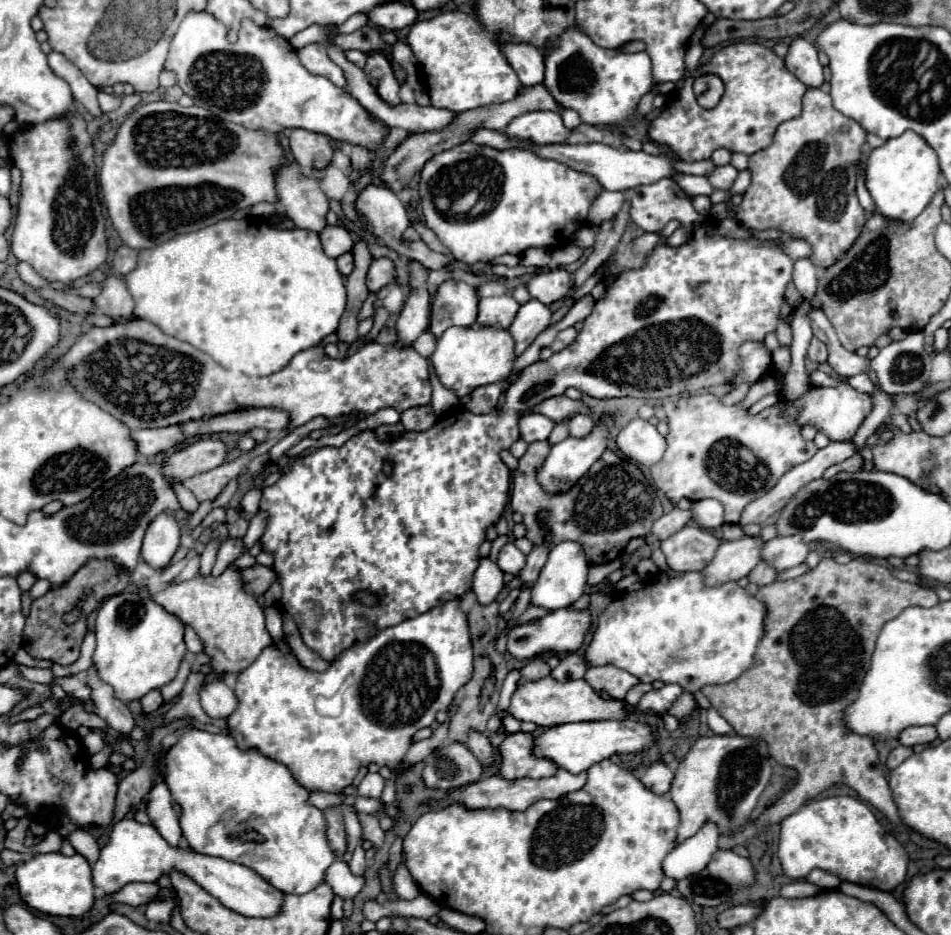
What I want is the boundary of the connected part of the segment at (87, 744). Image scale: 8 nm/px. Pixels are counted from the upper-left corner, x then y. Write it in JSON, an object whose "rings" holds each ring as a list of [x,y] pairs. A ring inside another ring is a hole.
{"rings":[[[89,731],[87,735],[85,735],[85,739],[83,739],[83,747],[87,749],[87,753],[97,753],[97,751],[101,751],[103,747],[107,745],[107,741],[99,735],[99,733],[95,733],[95,731]]]}

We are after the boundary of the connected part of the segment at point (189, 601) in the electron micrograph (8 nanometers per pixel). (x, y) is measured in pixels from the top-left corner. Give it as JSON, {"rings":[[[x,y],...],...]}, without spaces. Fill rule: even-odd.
{"rings":[[[233,565],[217,577],[195,575],[189,581],[171,581],[163,591],[153,593],[153,599],[197,631],[199,639],[205,643],[205,653],[213,659],[211,667],[219,677],[225,671],[243,671],[273,641],[265,629],[265,615],[257,597],[245,591],[241,569]]]}

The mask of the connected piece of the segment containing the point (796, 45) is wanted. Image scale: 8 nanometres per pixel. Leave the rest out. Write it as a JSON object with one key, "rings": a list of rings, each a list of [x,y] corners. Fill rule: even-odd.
{"rings":[[[797,37],[789,43],[789,51],[785,57],[785,67],[801,79],[807,87],[823,85],[823,67],[817,59],[817,47],[803,37]]]}

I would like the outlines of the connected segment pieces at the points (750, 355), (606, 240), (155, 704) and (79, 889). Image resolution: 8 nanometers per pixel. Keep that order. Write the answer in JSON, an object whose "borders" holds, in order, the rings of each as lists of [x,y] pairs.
{"borders":[[[[743,343],[739,349],[741,357],[741,371],[737,373],[733,383],[755,383],[765,377],[771,369],[771,353],[761,343]]],[[[625,201],[621,211],[613,219],[607,219],[607,221],[603,221],[597,227],[597,237],[595,237],[593,253],[589,255],[589,259],[573,275],[577,287],[581,287],[595,273],[595,269],[601,267],[603,261],[607,261],[613,255],[613,249],[619,243],[621,235],[625,233],[627,223],[629,223],[629,203]]],[[[153,689],[153,691],[145,693],[145,695],[139,699],[139,703],[141,703],[141,709],[143,709],[145,713],[157,711],[157,709],[161,707],[161,693],[159,693],[159,689]]],[[[45,853],[35,855],[33,859],[21,863],[17,867],[17,885],[23,901],[47,915],[63,915],[63,917],[79,917],[87,913],[93,903],[93,881],[91,867],[87,859],[79,853],[63,855],[63,853]]]]}

